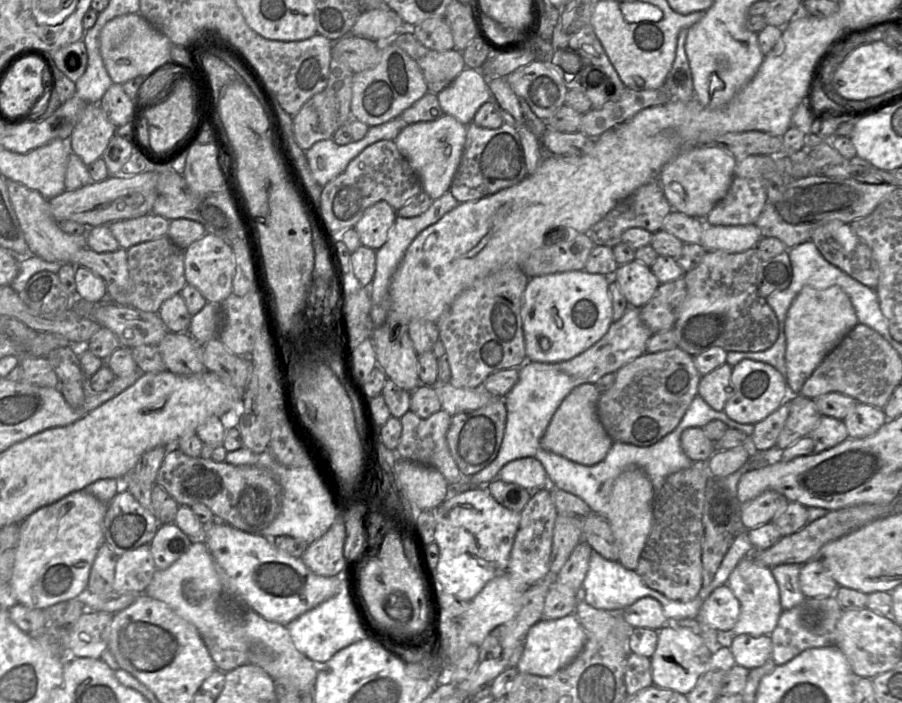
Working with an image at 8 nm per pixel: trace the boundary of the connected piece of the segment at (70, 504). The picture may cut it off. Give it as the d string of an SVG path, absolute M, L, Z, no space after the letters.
M80 490L39 508L19 524L9 580L18 604L45 609L75 599L87 589L93 562L99 547L105 541L106 511L106 504L85 490Z

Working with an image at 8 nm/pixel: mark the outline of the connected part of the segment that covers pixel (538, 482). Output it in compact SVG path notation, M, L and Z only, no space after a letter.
M533 457L511 460L501 468L497 478L520 485L531 492L551 486L541 462Z

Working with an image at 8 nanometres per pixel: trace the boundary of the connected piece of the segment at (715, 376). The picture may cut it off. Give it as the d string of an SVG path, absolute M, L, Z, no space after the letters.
M724 363L710 373L703 375L698 385L698 395L714 410L724 411L726 401L732 395L732 366Z

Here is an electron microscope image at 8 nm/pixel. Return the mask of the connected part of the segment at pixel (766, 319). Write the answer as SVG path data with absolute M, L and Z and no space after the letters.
M757 245L740 253L708 250L696 268L684 273L686 297L673 326L676 348L694 357L713 347L721 347L727 352L759 352L769 349L776 342L779 335L777 317L766 298L758 292L757 274L761 262Z

